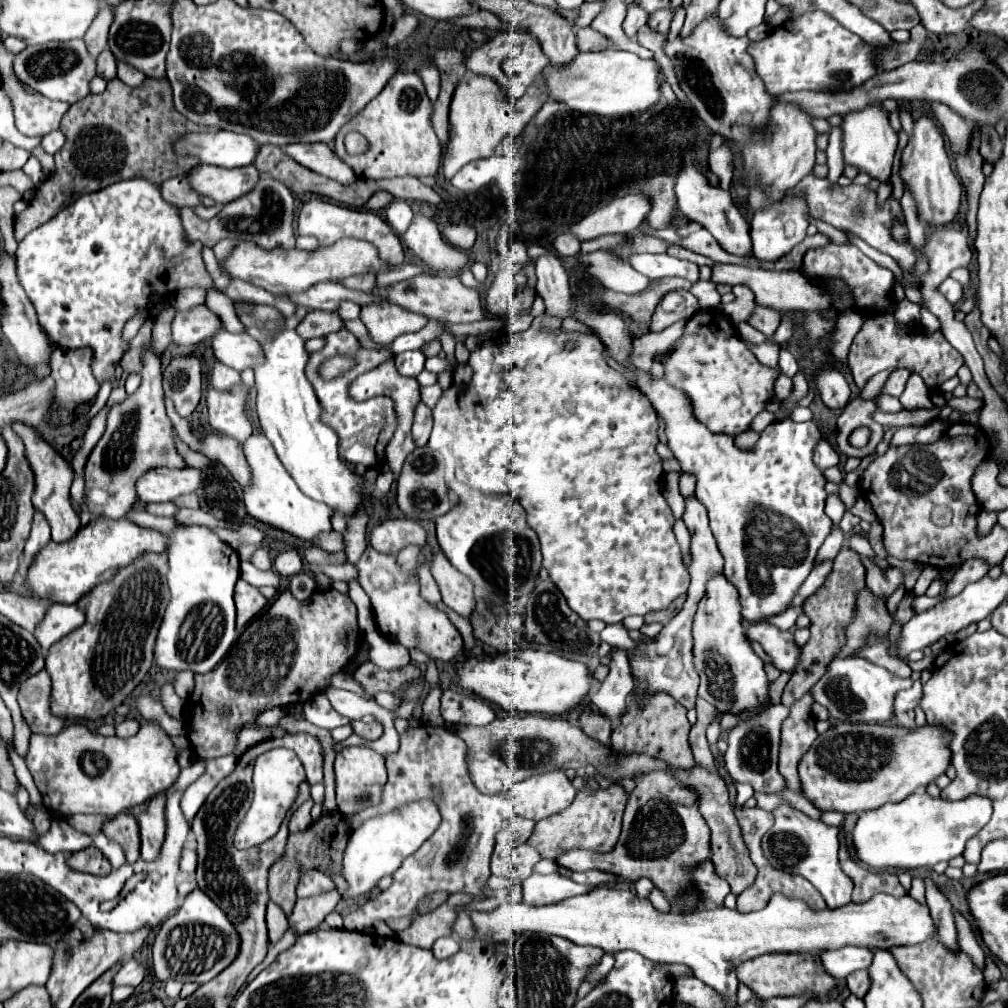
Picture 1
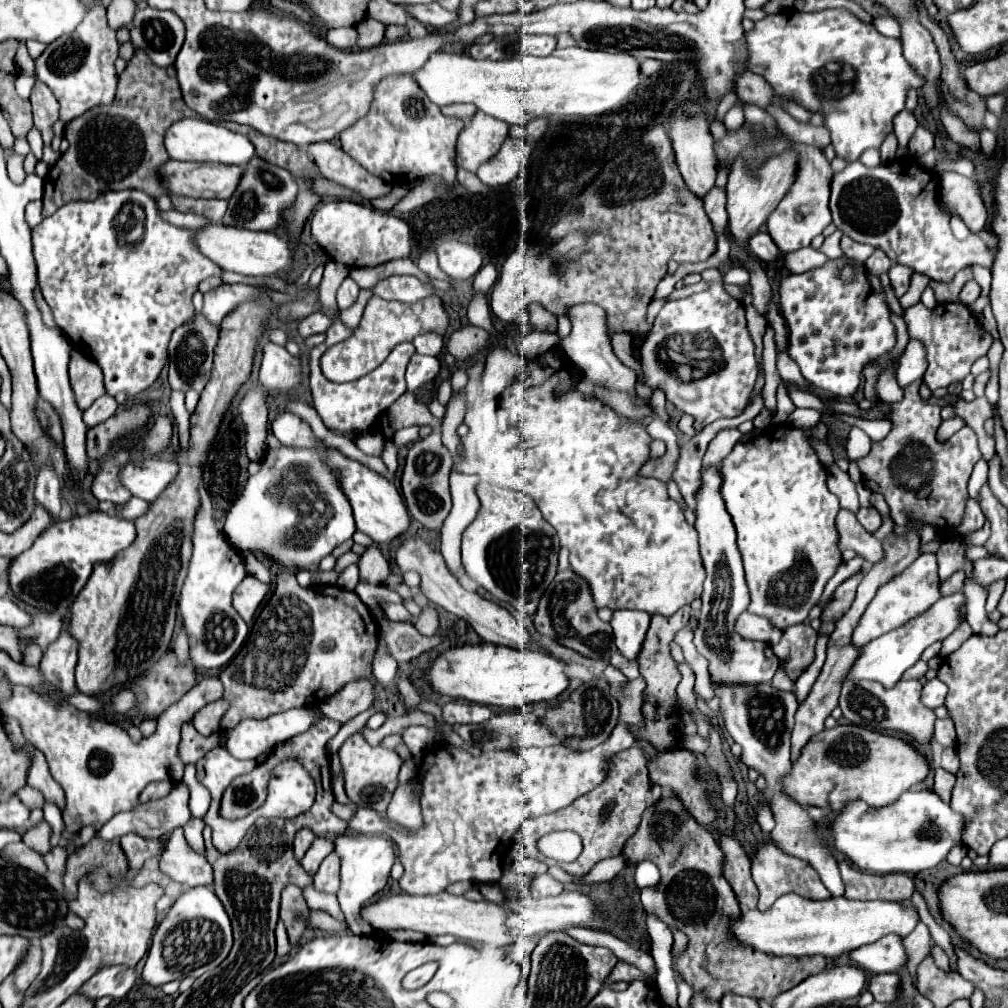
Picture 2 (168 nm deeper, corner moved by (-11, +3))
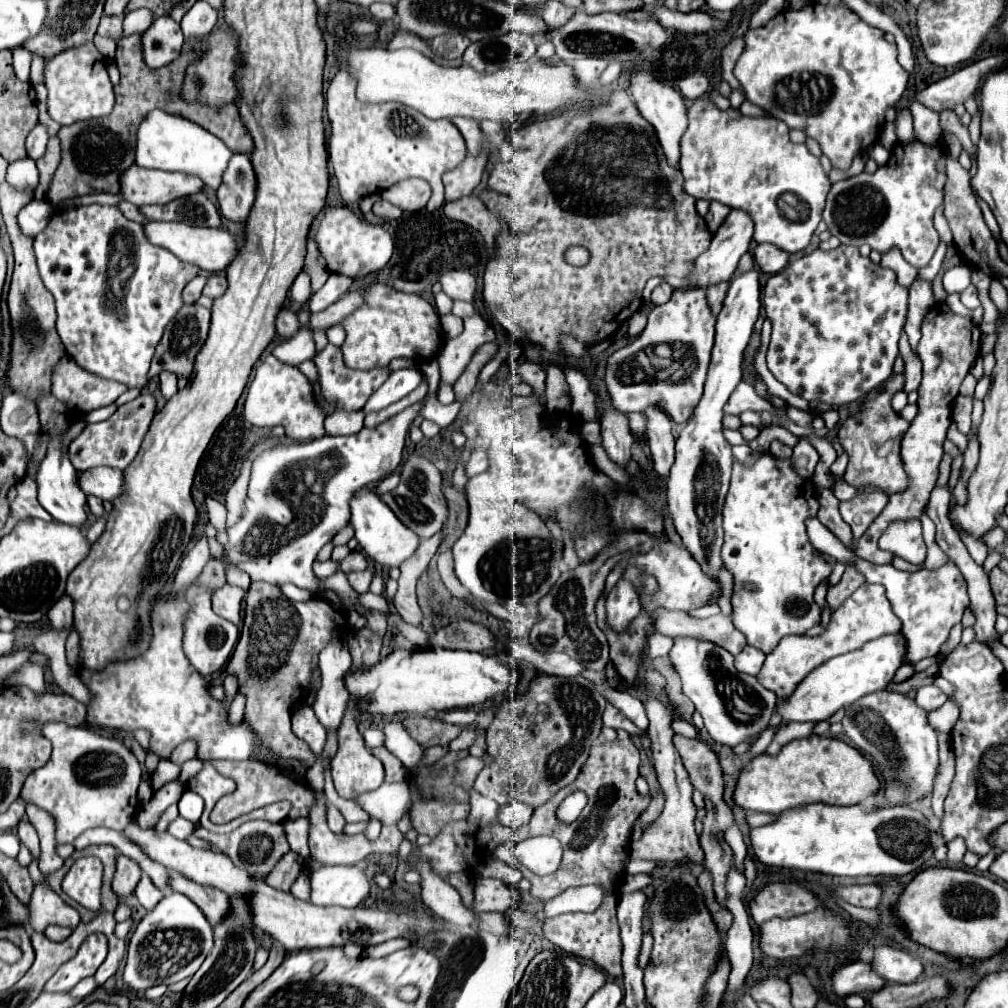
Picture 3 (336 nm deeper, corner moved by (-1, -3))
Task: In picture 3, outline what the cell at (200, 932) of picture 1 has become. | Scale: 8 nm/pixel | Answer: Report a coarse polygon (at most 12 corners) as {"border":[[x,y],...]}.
{"border":[[173,892],[137,922],[123,980],[135,992],[193,976],[213,924]]}

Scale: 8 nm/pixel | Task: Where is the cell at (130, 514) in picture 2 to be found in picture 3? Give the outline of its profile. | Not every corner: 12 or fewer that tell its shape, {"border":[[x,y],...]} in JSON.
{"border":[[107,514],[99,518],[85,530],[89,542],[105,532]]}

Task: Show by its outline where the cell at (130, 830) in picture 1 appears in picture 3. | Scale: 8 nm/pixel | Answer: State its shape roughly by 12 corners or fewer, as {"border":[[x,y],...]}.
{"border":[[117,854],[113,892],[133,894],[143,872],[135,860]]}

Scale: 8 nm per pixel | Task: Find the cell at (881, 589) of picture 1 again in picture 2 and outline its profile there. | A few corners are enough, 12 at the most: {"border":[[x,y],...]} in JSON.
{"border":[[839,510],[841,550],[855,550],[875,564],[881,542],[857,522],[853,512]]}

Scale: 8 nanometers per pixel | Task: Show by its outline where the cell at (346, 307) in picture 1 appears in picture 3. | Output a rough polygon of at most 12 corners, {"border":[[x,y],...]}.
{"border":[[331,274],[311,296],[309,312],[321,312],[349,292],[351,278]]}

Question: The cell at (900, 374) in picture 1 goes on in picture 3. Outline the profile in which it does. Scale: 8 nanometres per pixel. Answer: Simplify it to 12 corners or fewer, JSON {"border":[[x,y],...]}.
{"border":[[931,282],[909,286],[905,332],[915,352],[921,320],[933,308]]}

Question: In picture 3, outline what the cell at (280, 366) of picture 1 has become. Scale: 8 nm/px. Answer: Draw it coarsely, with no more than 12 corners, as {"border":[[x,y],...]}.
{"border":[[367,488],[351,496],[351,526],[361,550],[401,566],[417,534]]}

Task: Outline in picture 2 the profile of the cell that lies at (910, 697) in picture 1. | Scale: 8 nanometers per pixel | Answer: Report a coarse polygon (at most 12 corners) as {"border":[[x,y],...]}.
{"border":[[933,678],[923,686],[927,708],[943,706],[947,684]]}

